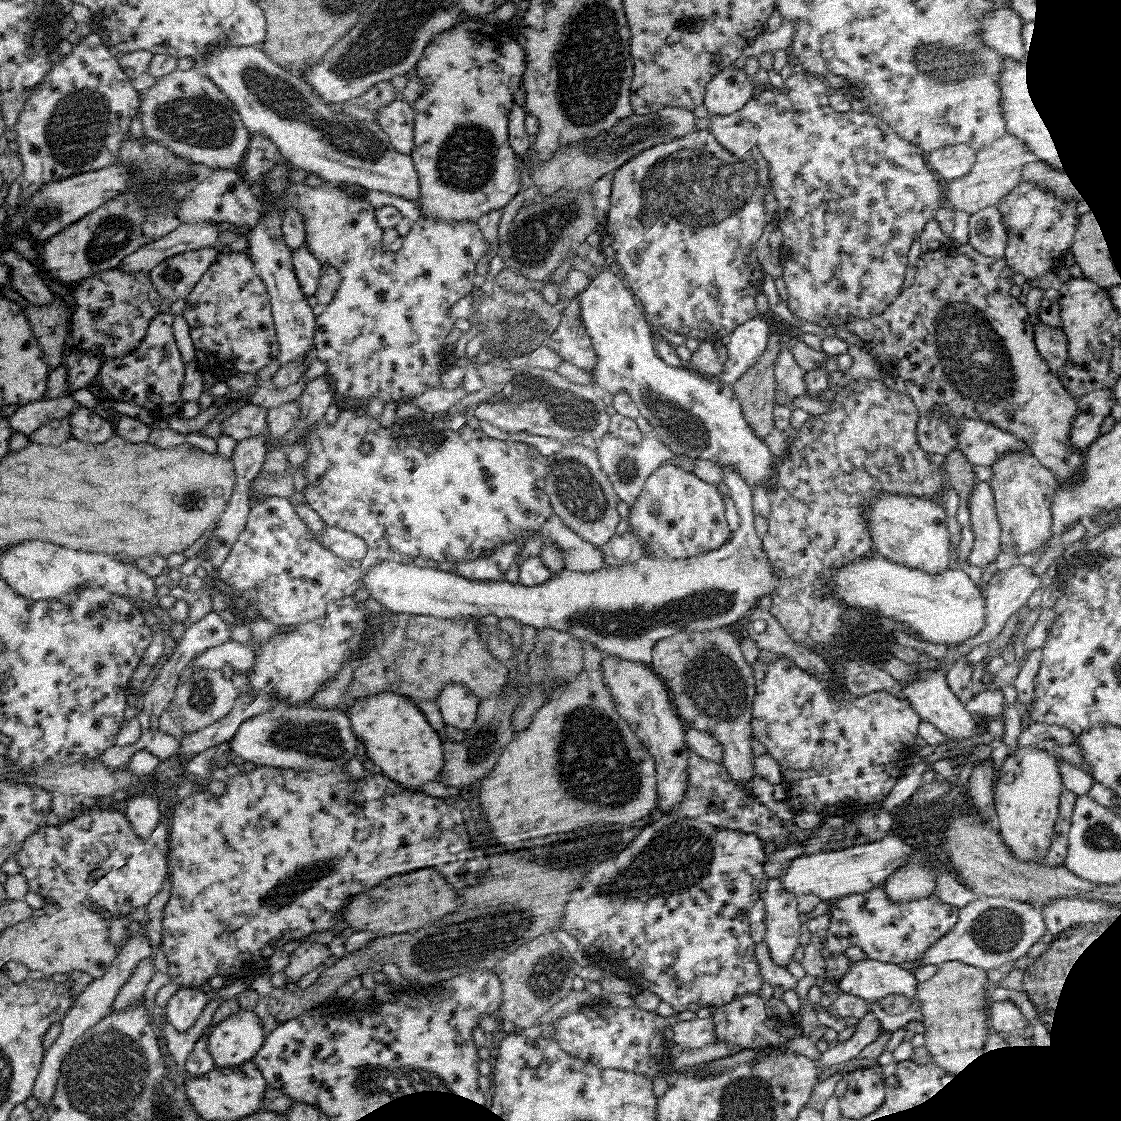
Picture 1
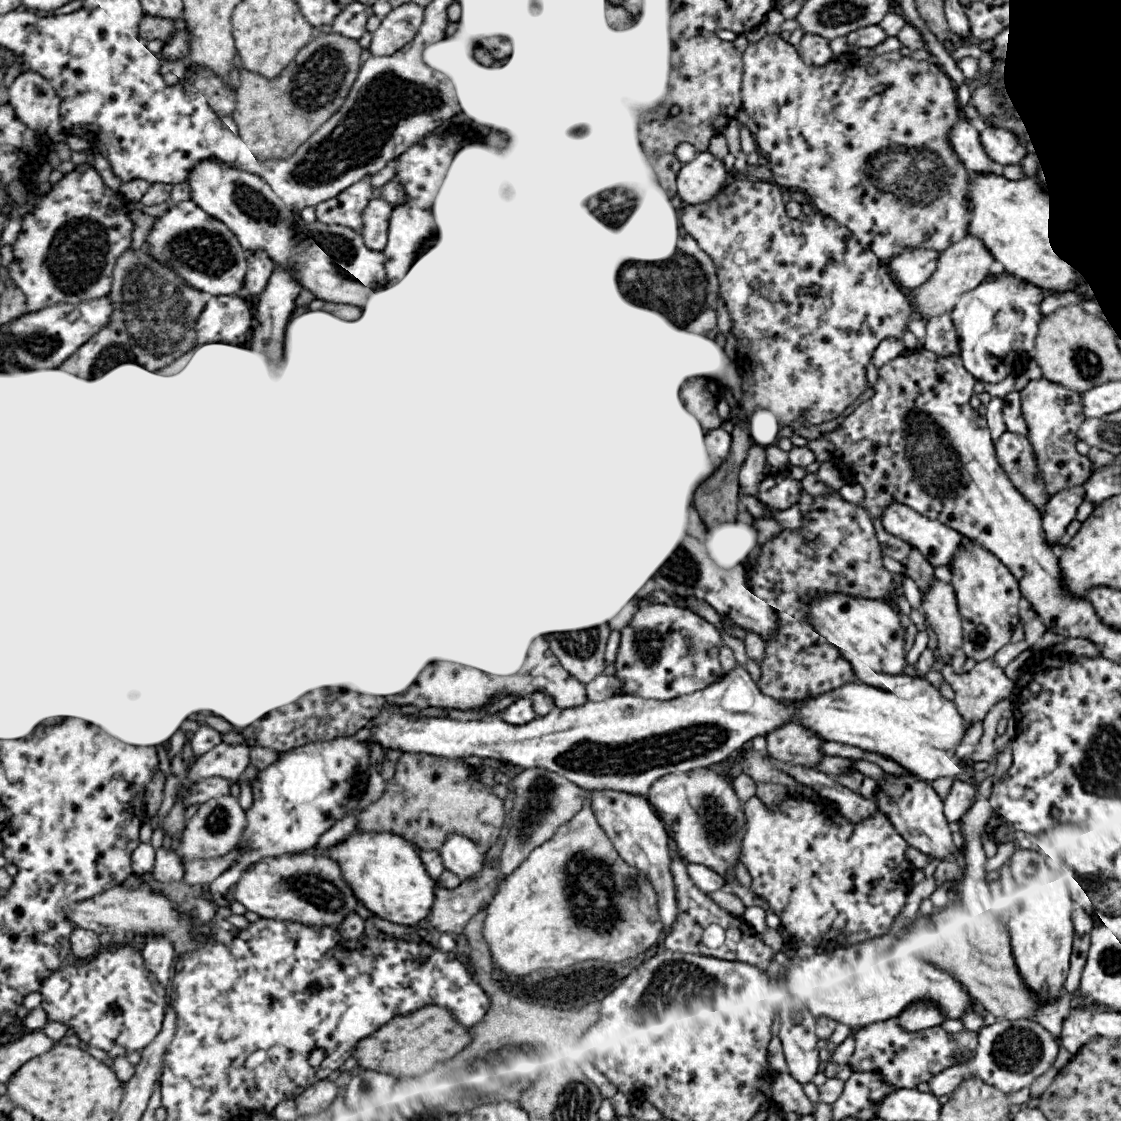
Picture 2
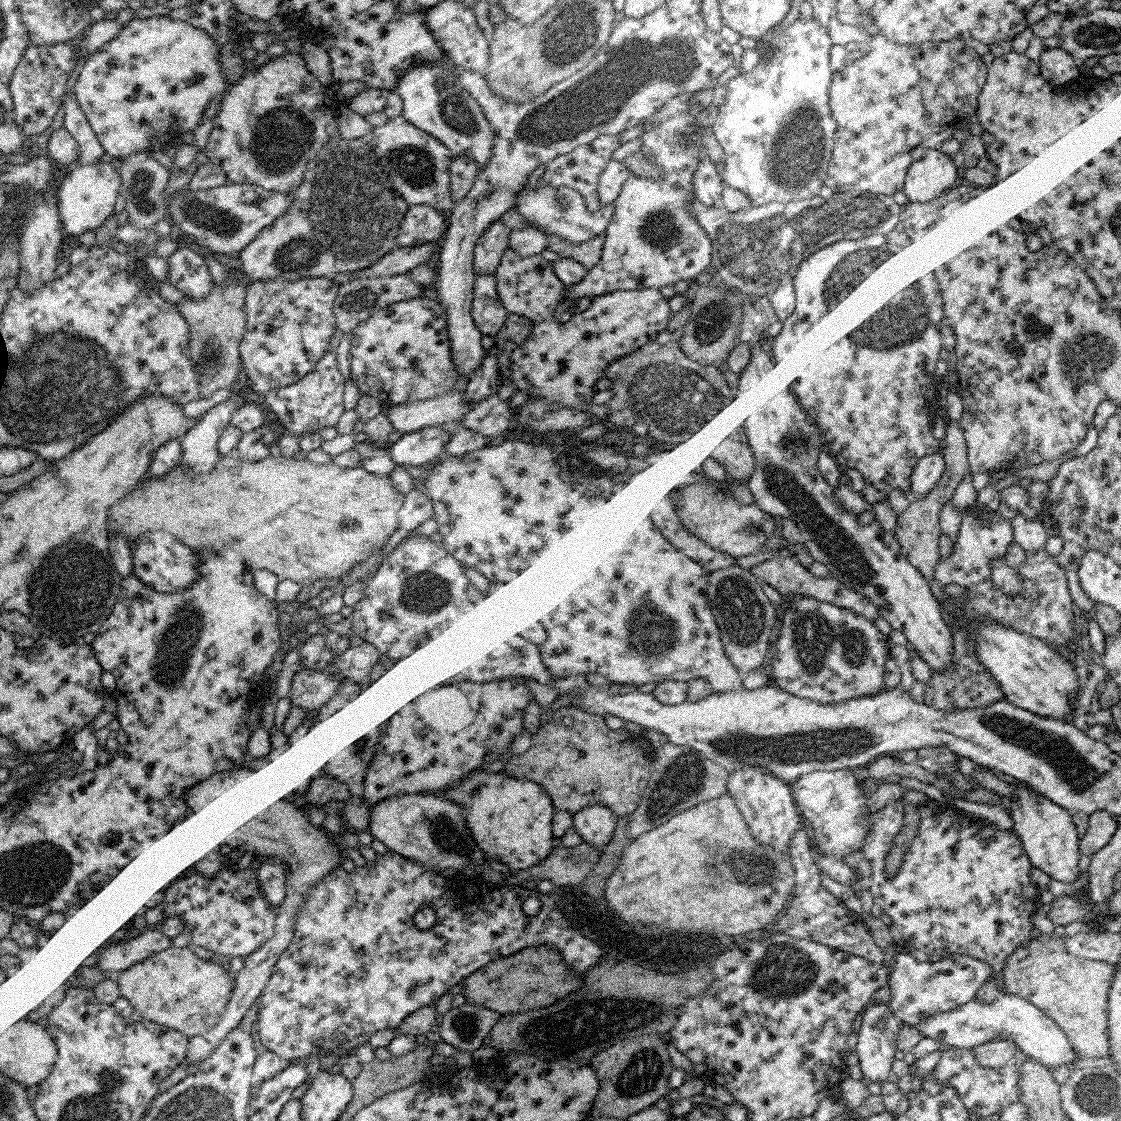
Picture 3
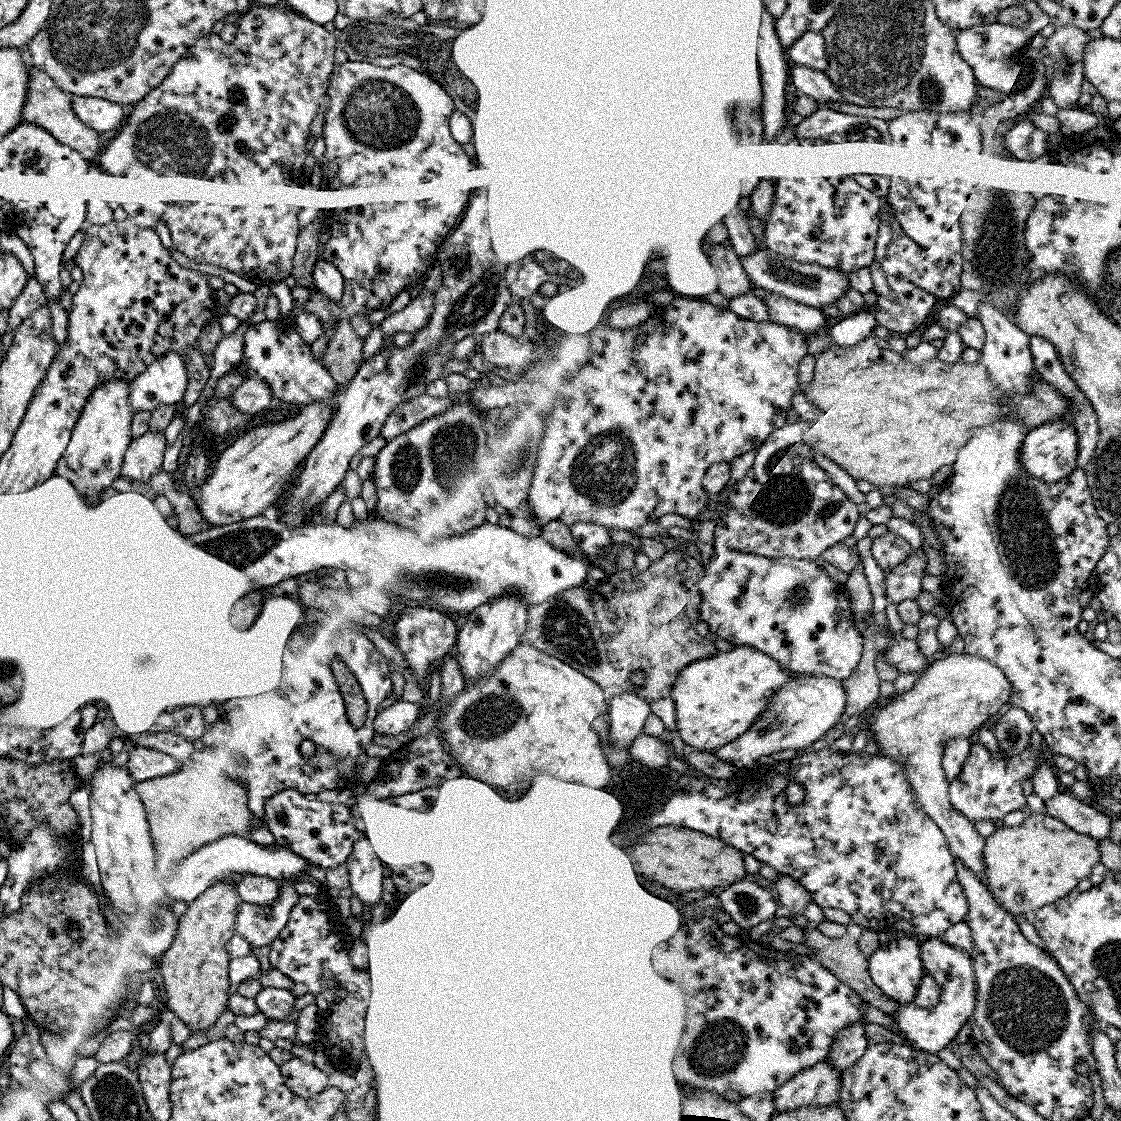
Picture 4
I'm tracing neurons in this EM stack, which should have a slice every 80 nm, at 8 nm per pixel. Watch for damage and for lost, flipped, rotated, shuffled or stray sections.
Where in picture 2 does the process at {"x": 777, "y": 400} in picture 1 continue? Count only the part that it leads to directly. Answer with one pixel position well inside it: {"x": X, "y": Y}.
{"x": 751, "y": 474}

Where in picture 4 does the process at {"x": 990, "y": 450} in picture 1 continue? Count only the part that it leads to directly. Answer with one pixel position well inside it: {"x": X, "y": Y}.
{"x": 164, "y": 382}

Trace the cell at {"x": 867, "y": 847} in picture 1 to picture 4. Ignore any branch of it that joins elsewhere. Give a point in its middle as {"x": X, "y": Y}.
{"x": 237, "y": 855}

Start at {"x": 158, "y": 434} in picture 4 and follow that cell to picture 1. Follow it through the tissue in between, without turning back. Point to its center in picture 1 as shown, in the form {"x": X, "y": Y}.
{"x": 984, "y": 525}

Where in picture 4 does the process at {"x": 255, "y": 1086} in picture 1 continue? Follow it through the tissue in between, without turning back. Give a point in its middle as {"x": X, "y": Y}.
{"x": 928, "y": 1031}

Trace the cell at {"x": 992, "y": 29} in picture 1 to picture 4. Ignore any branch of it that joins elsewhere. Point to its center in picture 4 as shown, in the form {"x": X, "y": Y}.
{"x": 17, "y": 35}

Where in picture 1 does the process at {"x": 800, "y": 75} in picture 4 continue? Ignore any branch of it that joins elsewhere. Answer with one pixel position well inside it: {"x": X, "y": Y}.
{"x": 190, "y": 237}

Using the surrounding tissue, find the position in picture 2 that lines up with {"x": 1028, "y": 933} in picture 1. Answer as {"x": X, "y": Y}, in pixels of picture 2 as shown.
{"x": 1046, "y": 1054}

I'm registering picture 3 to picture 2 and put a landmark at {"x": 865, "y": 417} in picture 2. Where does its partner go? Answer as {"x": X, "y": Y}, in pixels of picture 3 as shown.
{"x": 1080, "y": 469}

